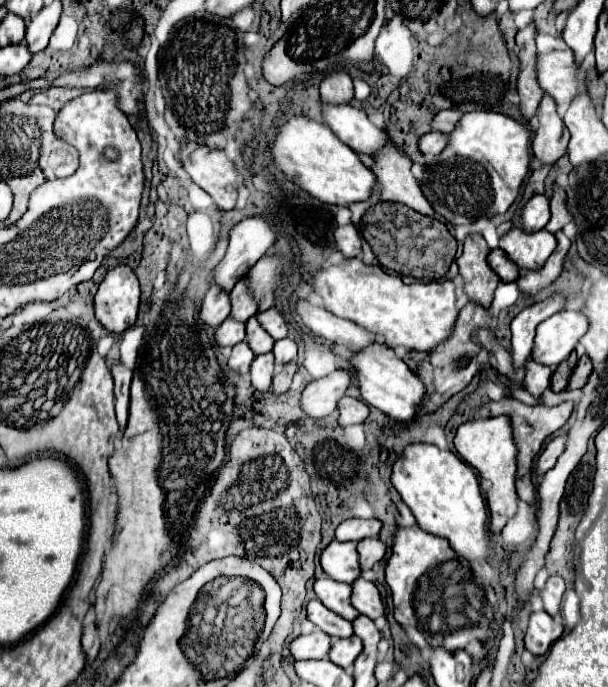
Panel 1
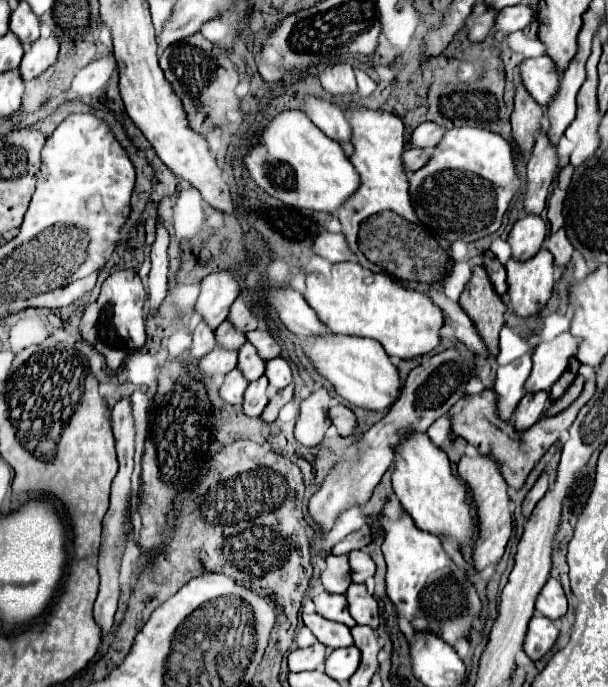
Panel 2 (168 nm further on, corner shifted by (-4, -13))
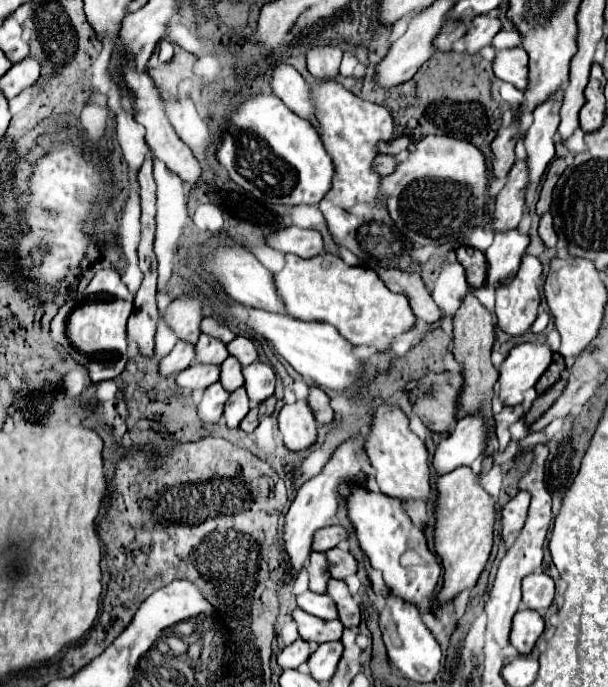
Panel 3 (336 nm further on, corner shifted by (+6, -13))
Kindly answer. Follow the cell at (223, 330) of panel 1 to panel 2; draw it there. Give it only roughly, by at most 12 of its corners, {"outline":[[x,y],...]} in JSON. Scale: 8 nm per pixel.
{"outline":[[216,347],[200,359],[202,375],[226,375],[236,367],[236,351]]}

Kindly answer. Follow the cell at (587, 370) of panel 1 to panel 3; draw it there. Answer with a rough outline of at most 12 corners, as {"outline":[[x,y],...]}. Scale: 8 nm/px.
{"outline":[[560,379],[534,401],[524,415],[532,425],[562,395],[566,379]]}

